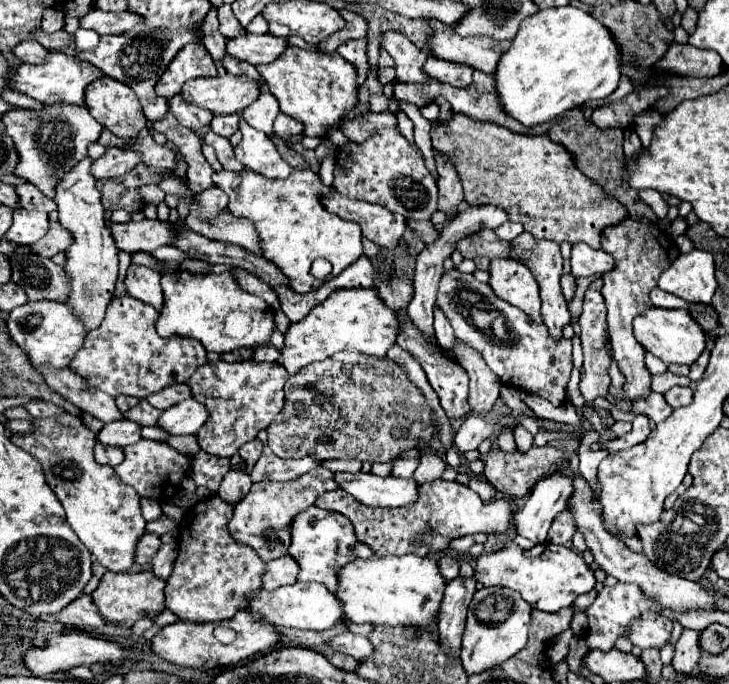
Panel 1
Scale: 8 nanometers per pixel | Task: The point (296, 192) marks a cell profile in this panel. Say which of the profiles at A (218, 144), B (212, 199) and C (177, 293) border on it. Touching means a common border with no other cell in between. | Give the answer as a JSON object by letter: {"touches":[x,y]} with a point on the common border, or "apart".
{"A":{"touches":[233,171]},"B":{"touches":[224,193]},"C":"apart"}

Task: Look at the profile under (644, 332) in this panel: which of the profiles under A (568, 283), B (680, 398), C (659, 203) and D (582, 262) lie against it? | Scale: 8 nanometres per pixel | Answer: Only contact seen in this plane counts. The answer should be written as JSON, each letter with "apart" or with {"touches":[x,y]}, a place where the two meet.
{"A":"apart","B":"apart","C":"apart","D":"apart"}

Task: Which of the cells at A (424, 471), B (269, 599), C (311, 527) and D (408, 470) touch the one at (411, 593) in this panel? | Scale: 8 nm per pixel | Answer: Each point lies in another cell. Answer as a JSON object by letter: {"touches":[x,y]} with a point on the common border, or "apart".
{"A":"apart","B":{"touches":[342,604]},"C":{"touches":[347,564]},"D":"apart"}

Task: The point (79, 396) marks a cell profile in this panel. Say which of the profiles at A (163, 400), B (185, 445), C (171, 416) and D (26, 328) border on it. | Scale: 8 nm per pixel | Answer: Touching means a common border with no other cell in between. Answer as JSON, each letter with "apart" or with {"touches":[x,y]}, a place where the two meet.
{"A":"apart","B":"apart","C":"apart","D":{"touches":[52,370]}}

